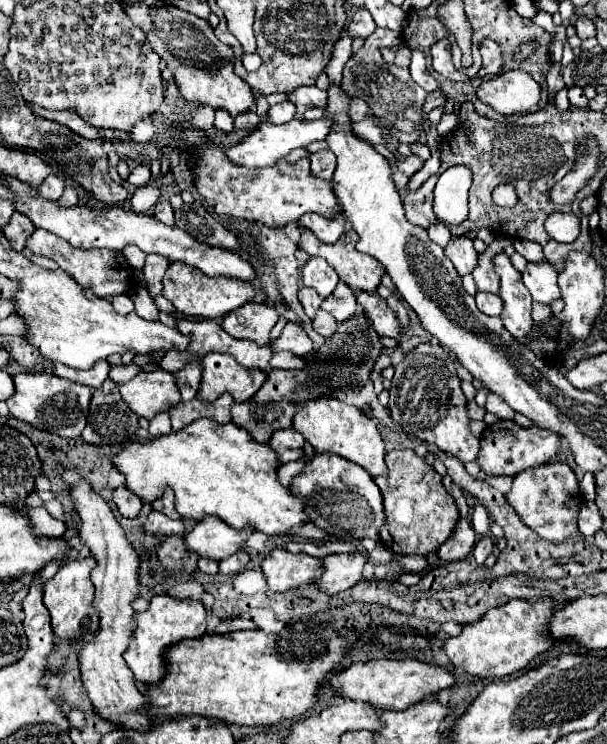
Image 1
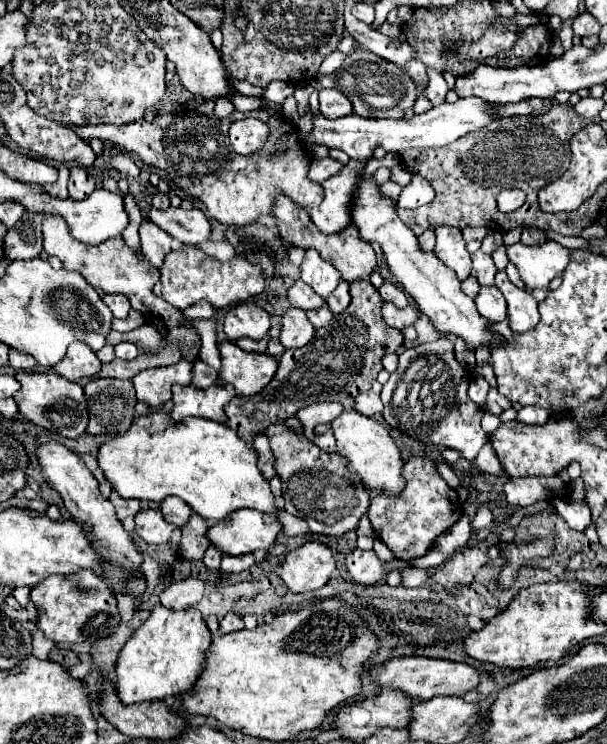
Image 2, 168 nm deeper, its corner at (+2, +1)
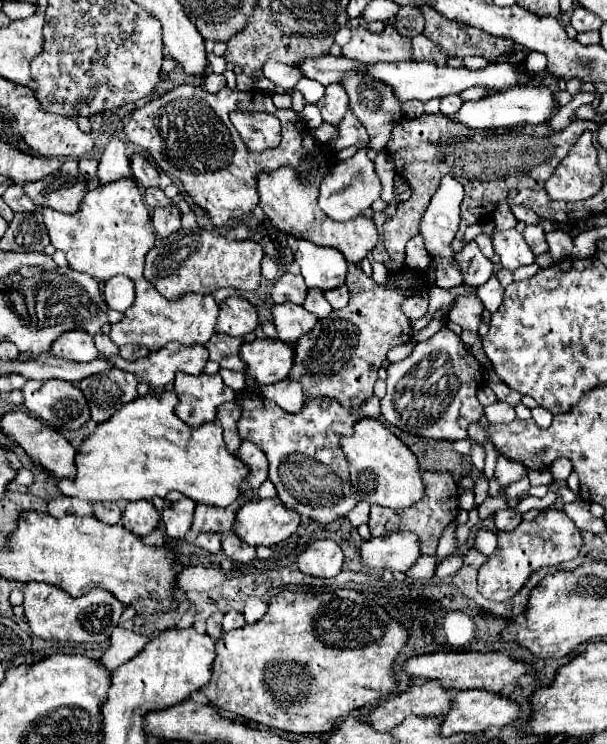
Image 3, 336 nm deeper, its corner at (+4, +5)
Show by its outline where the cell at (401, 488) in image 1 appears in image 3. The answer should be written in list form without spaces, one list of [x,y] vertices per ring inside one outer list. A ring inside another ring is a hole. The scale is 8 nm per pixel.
[[[421,470],[421,480],[425,484],[425,498],[421,502],[417,502],[417,506],[411,506],[409,510],[389,512],[389,508],[381,508],[377,504],[371,504],[369,530],[371,530],[373,536],[387,534],[389,530],[409,530],[409,532],[417,534],[419,546],[421,546],[421,554],[435,554],[443,530],[457,518],[457,512],[459,512],[459,502],[457,502],[459,500],[459,490],[457,490],[457,484],[455,484],[455,480],[453,480],[453,476],[449,472],[441,474],[441,472]]]

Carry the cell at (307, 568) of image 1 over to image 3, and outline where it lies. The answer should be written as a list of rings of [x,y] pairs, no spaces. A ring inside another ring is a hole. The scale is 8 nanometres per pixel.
[[[315,540],[299,556],[295,566],[315,578],[333,578],[341,572],[343,552],[333,540]]]

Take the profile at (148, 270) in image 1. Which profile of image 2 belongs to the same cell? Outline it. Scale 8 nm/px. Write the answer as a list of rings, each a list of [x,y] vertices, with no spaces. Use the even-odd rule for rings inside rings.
[[[143,220],[141,228],[139,228],[139,238],[141,238],[141,250],[143,250],[145,258],[155,268],[161,266],[167,250],[171,250],[171,240],[173,238],[165,230],[155,226],[151,220]]]

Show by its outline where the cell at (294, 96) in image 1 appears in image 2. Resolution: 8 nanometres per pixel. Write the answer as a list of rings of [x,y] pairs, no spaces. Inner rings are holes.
[[[335,88],[331,90],[321,90],[319,92],[319,102],[321,102],[321,112],[329,120],[337,120],[343,116],[349,116],[353,112],[351,102]]]

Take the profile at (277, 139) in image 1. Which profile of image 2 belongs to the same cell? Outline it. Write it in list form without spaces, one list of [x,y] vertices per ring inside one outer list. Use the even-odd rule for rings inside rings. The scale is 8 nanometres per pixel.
[[[459,98],[455,104],[441,104],[431,108],[429,112],[421,114],[421,116],[413,116],[411,120],[375,120],[375,118],[359,118],[357,114],[339,118],[339,120],[327,120],[323,116],[315,118],[315,130],[311,134],[299,134],[301,142],[307,144],[325,144],[329,148],[337,148],[343,150],[345,154],[349,154],[349,158],[355,160],[369,160],[373,150],[377,146],[385,148],[387,152],[401,152],[407,148],[435,148],[435,146],[447,146],[455,140],[459,140],[465,134],[477,132],[485,126],[489,126],[493,120],[501,118],[499,114],[495,114],[495,106],[491,102],[483,102],[481,98]]]

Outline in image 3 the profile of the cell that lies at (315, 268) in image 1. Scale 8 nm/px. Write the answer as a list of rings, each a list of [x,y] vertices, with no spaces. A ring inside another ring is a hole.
[[[299,240],[295,262],[299,264],[301,276],[309,288],[333,290],[345,282],[347,260],[335,248],[323,248],[313,242]]]

